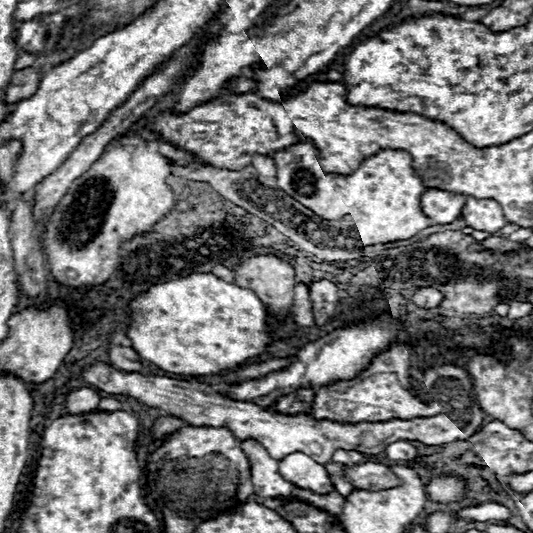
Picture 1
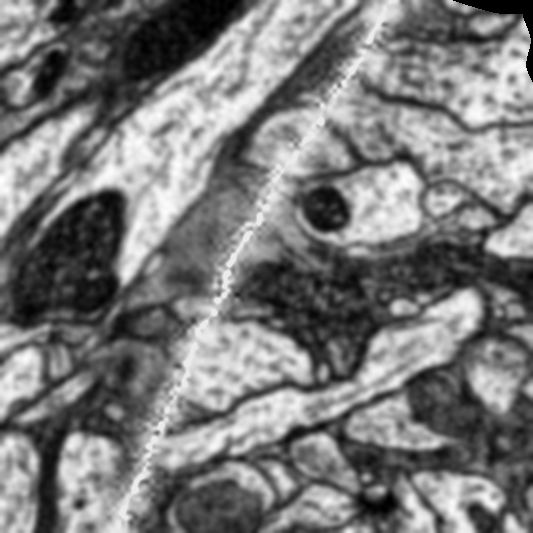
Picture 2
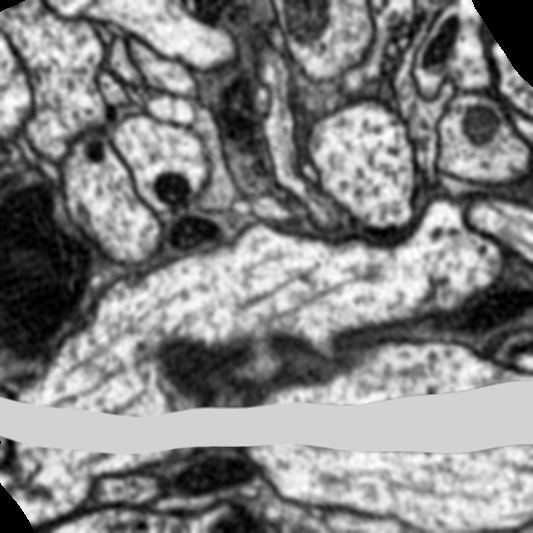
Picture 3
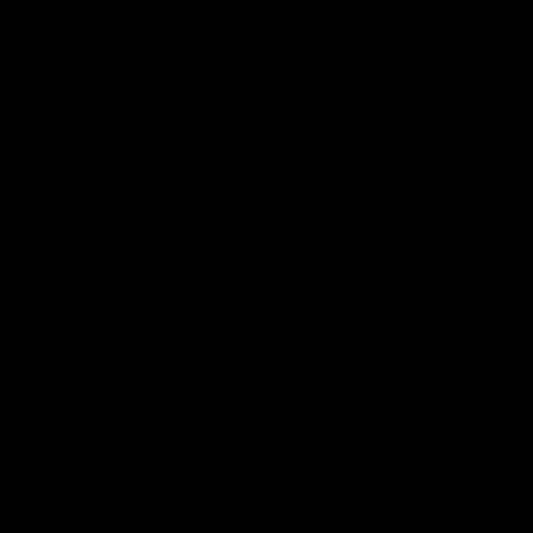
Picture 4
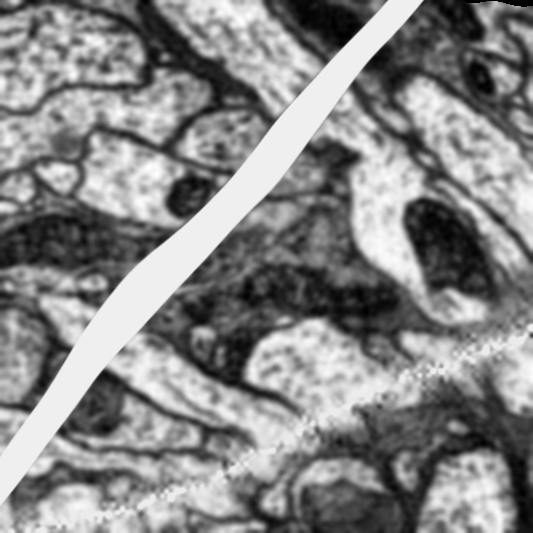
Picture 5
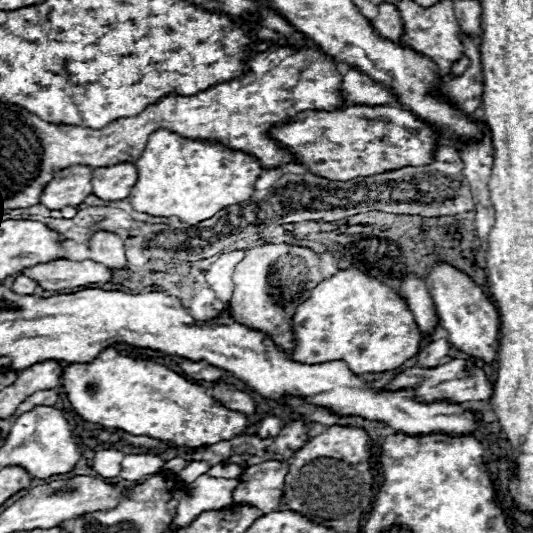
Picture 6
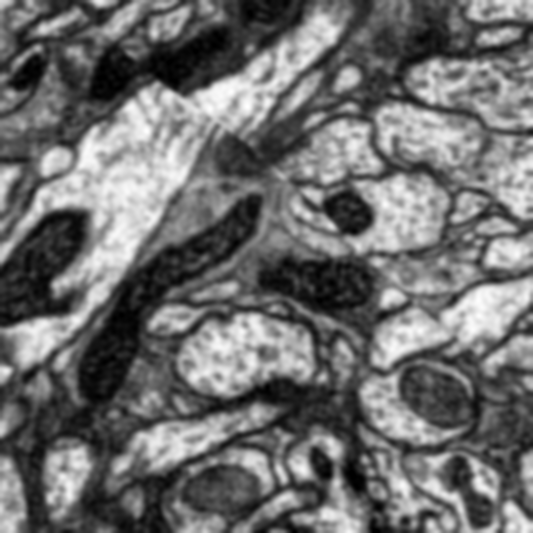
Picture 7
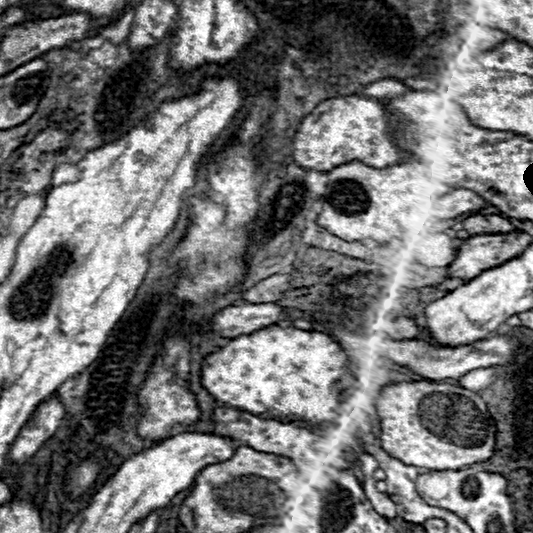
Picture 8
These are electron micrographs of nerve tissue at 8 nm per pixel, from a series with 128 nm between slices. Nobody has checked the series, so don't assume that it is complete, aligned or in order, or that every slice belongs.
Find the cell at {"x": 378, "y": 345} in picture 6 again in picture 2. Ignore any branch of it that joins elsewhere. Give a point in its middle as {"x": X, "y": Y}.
{"x": 214, "y": 366}

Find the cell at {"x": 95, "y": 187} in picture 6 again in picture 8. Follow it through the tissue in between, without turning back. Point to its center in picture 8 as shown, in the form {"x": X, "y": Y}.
{"x": 461, "y": 202}

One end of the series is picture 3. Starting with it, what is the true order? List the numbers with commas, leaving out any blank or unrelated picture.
3, 8, 7, 2, 5, 1, 6

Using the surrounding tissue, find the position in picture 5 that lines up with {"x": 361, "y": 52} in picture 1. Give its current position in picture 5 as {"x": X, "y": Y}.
{"x": 156, "y": 29}

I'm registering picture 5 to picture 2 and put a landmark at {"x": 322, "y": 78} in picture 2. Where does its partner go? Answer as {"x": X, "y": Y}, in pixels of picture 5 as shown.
{"x": 194, "y": 79}

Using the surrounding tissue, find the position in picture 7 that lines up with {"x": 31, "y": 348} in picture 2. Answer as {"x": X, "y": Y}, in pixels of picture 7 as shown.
{"x": 16, "y": 344}

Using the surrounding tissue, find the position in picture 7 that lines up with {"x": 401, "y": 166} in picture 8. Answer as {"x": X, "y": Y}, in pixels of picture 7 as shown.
{"x": 410, "y": 183}

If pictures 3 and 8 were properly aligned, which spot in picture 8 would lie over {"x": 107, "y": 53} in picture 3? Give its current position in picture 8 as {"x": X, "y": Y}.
{"x": 508, "y": 219}

